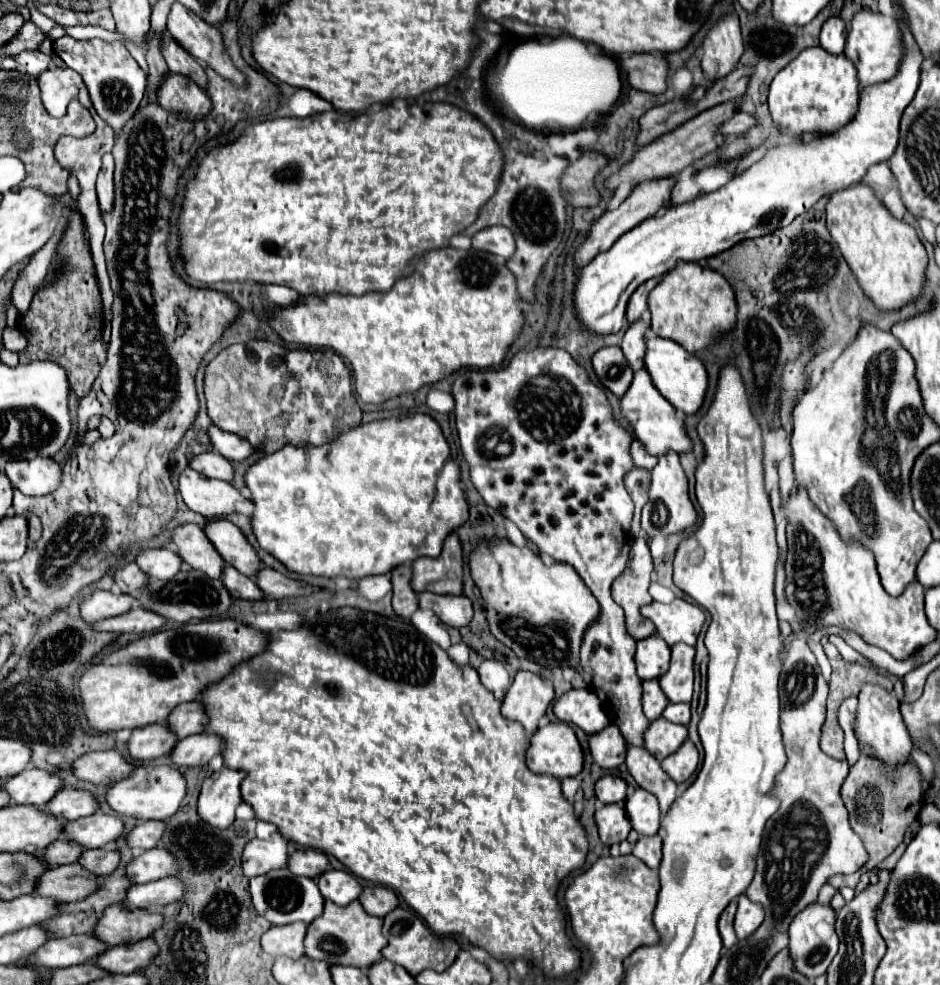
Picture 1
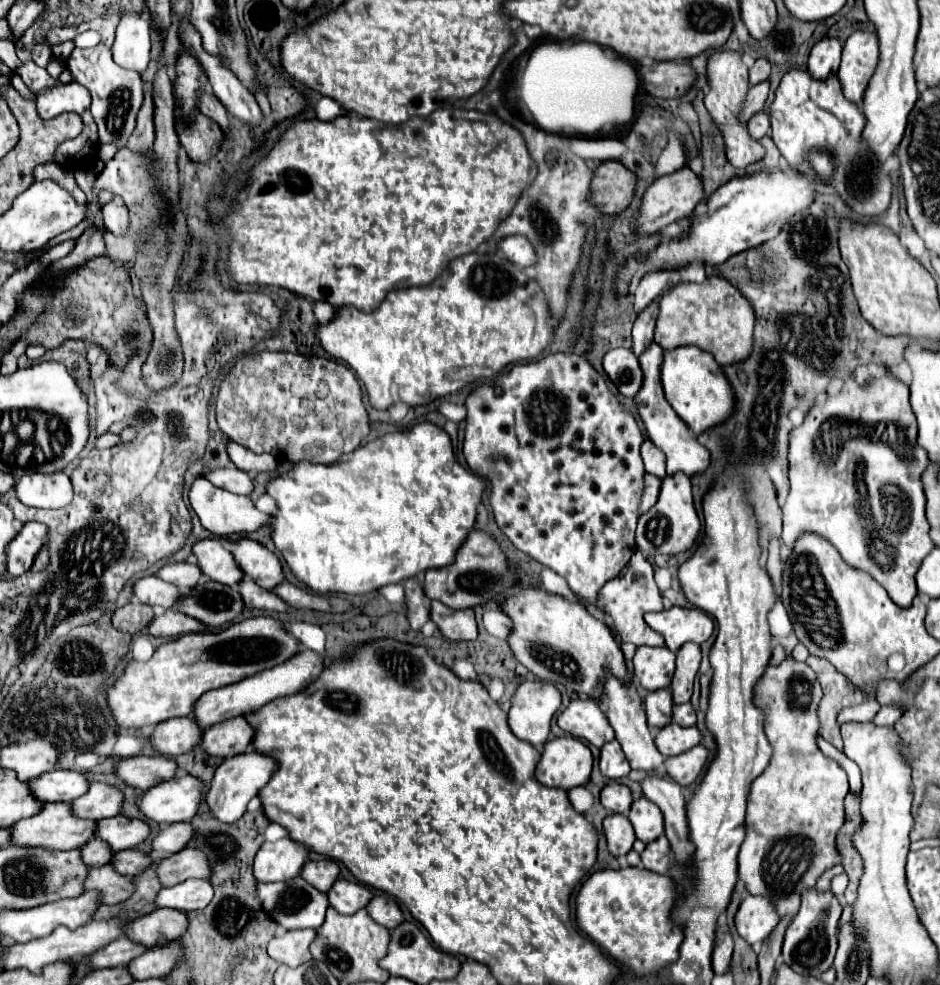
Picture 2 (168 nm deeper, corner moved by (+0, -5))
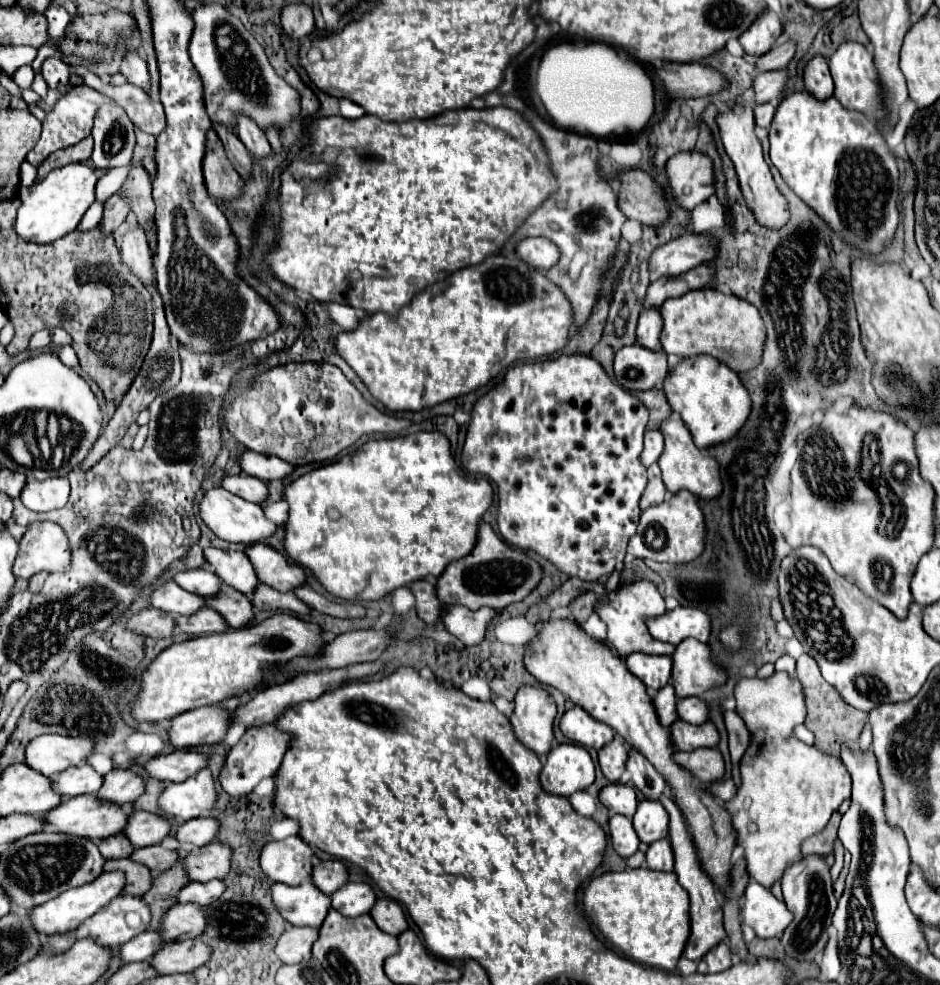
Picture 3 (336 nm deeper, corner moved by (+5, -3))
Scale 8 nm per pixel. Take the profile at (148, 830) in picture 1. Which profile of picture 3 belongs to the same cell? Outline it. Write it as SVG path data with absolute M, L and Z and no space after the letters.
M199 817L199 819L189 819L177 829L177 839L181 843L193 843L197 847L203 847L211 841L215 841L219 833L219 821L215 817Z

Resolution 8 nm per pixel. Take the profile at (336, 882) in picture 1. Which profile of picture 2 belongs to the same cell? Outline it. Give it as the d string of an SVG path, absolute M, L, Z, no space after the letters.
M336 879L332 889L326 893L330 907L334 907L342 915L352 915L358 909L366 907L372 899L372 891L356 881L346 881L346 879Z

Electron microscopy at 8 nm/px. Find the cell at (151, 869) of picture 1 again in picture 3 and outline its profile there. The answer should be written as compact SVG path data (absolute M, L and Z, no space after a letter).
M213 841L191 851L191 855L185 859L185 865L193 881L205 883L211 879L225 879L231 867L231 847L221 841Z

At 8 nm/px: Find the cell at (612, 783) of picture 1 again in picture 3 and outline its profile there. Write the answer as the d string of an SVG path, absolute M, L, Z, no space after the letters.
M611 783L601 789L599 801L611 811L611 813L621 813L625 817L633 817L637 809L637 793L631 785L621 785L621 783Z

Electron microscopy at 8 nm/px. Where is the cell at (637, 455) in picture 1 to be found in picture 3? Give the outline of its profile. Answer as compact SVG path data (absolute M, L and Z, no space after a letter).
M659 429L647 431L647 433L645 433L645 449L643 449L643 453L641 453L643 465L645 465L645 467L653 465L653 463L659 459L661 453L663 453L663 435L661 435L661 431L659 431Z

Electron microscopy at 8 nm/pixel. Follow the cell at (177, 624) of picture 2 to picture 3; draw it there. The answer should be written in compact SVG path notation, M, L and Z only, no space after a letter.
M203 607L199 613L195 613L195 617L175 617L175 621L179 631L187 631L195 637L209 633L223 633L229 629L227 621L215 609L209 607Z

